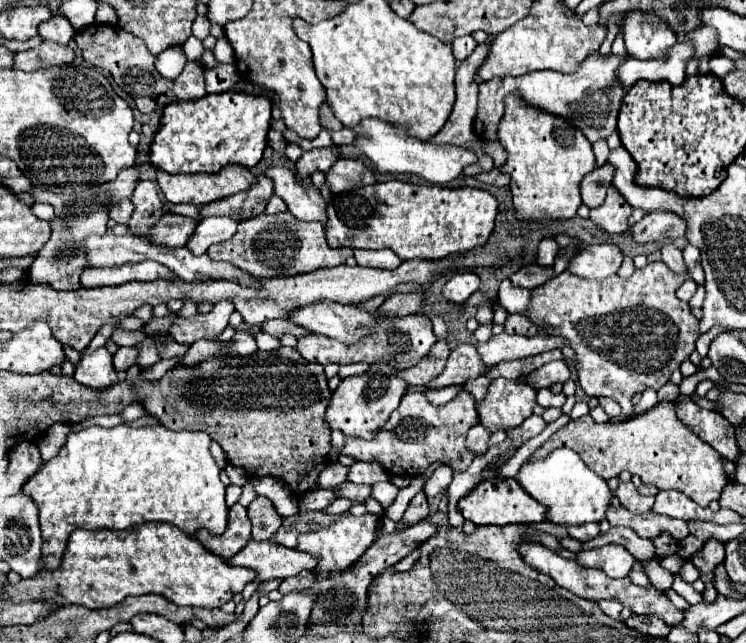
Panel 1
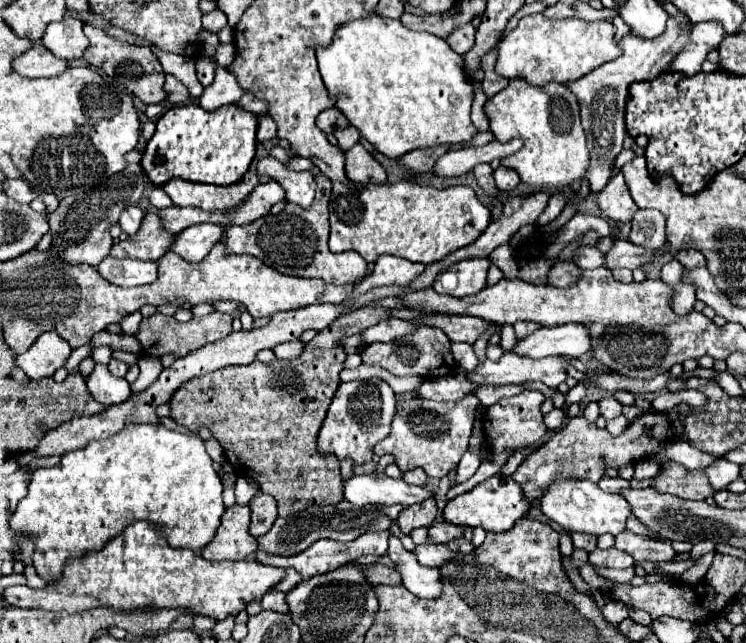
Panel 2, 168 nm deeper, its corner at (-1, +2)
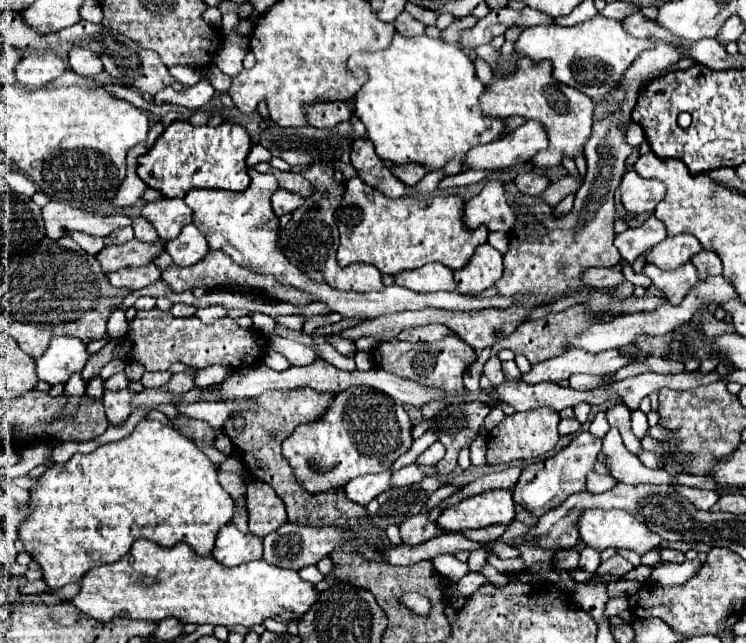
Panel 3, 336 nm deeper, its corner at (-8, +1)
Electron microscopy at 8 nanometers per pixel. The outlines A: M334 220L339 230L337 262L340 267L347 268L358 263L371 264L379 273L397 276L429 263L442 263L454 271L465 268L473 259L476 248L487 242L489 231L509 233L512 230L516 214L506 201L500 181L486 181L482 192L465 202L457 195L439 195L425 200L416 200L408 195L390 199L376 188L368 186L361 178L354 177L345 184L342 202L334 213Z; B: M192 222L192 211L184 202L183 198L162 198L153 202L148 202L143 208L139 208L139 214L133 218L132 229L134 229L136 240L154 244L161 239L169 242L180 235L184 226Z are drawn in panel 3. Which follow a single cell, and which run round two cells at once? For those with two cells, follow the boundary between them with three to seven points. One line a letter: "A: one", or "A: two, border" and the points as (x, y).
A: two, border (465, 202), (462, 209), (464, 225), (468, 229), (484, 226), (488, 231)
B: two, border (139, 212), (151, 225), (161, 238)

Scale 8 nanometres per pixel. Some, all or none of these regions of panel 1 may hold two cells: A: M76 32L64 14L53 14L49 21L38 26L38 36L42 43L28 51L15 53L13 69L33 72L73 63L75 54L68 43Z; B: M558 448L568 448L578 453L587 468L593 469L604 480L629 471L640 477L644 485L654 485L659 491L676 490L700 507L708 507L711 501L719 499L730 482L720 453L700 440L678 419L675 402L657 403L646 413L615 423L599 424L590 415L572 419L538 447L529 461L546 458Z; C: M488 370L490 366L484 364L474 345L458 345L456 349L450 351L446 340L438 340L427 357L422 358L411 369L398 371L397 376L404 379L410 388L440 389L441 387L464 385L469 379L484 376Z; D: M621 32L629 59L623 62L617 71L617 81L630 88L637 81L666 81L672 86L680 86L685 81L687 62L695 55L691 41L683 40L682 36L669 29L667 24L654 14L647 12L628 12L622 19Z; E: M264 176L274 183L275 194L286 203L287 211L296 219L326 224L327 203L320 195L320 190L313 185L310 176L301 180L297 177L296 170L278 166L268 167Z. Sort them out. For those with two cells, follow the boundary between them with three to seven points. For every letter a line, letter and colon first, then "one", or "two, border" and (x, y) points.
A: two, border (42, 40), (51, 40), (59, 44), (68, 45)
B: one
C: two, border (450, 351), (441, 372), (425, 386), (426, 388)
D: two, border (678, 35), (669, 52), (658, 58), (638, 59), (633, 56), (630, 57)
E: one

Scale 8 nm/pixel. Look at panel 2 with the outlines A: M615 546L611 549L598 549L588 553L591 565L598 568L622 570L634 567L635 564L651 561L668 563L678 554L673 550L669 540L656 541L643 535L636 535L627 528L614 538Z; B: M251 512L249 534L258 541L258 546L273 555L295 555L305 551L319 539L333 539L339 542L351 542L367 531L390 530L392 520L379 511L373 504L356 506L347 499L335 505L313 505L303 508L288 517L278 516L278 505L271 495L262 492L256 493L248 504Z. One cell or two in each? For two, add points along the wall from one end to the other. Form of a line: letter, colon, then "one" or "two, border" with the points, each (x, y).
A: two, border (614, 547), (626, 551), (636, 563)
B: two, border (277, 515), (270, 528), (257, 539)

